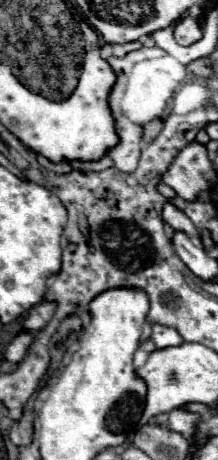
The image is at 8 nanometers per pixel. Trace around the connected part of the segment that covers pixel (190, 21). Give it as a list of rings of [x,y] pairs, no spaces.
[[[186,16],[182,18],[176,28],[174,28],[174,38],[178,44],[182,46],[190,46],[194,42],[198,42],[202,38],[202,30],[198,26],[198,22],[192,18],[192,16]]]

